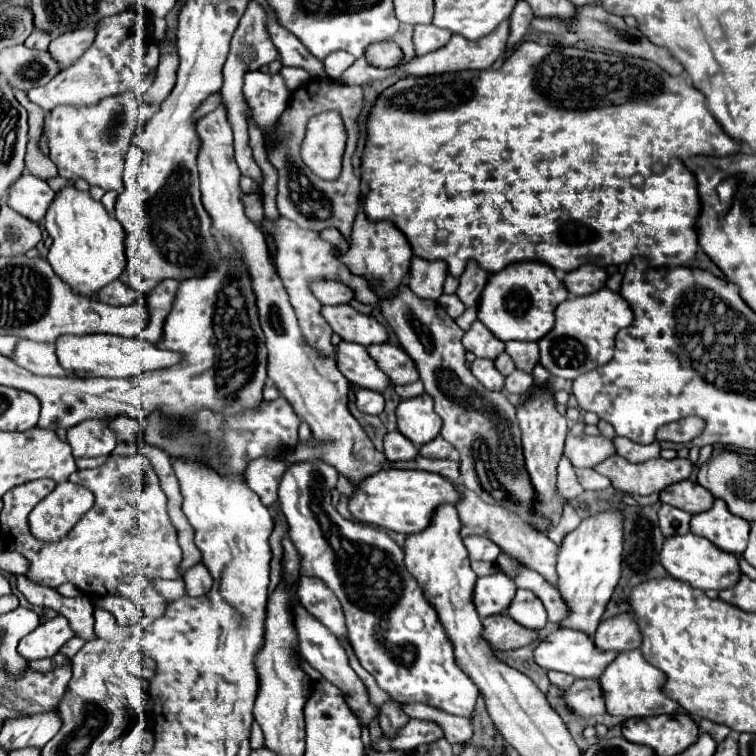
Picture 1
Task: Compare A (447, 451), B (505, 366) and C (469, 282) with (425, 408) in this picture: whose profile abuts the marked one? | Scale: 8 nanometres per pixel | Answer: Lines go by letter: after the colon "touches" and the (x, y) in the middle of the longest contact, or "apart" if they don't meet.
A: touches (428, 441)
B: apart
C: apart

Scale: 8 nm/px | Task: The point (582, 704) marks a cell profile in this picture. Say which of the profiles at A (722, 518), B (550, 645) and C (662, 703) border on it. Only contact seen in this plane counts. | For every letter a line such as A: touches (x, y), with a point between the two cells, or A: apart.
A: apart
B: touches (588, 677)
C: touches (603, 696)

